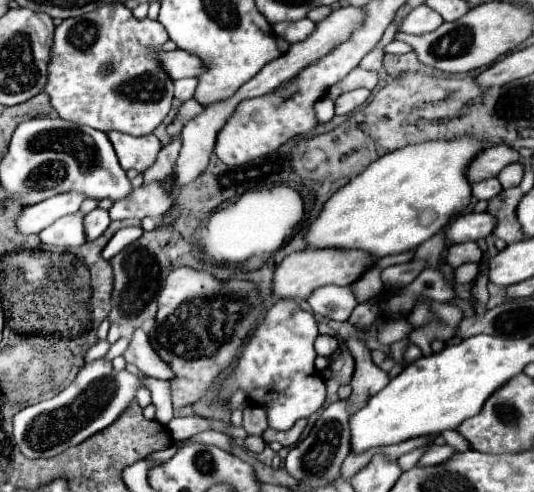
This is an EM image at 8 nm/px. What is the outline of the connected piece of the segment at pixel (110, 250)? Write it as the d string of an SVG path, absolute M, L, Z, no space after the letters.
M124 227L124 229L120 229L112 239L110 239L110 243L104 247L104 251L102 251L102 257L106 259L106 261L110 261L114 255L118 255L122 249L126 249L128 245L132 245L136 239L140 239L142 237L142 229L140 227Z

